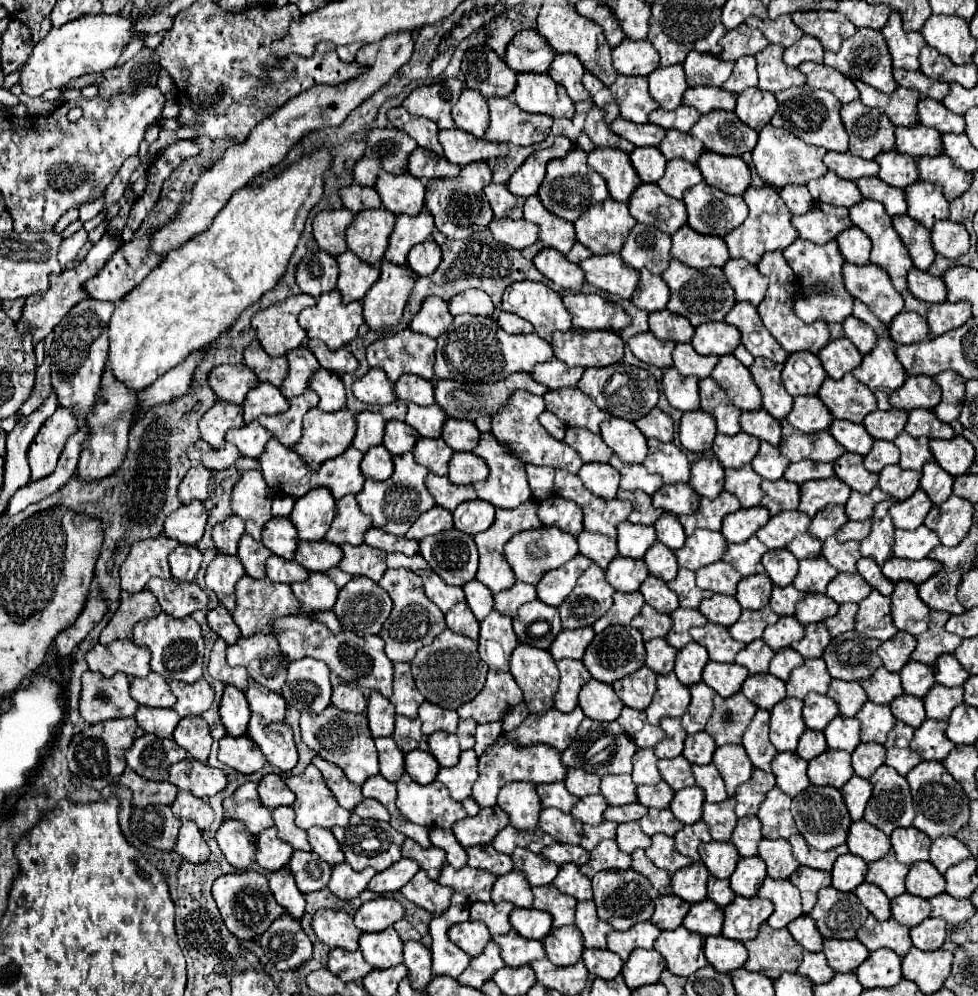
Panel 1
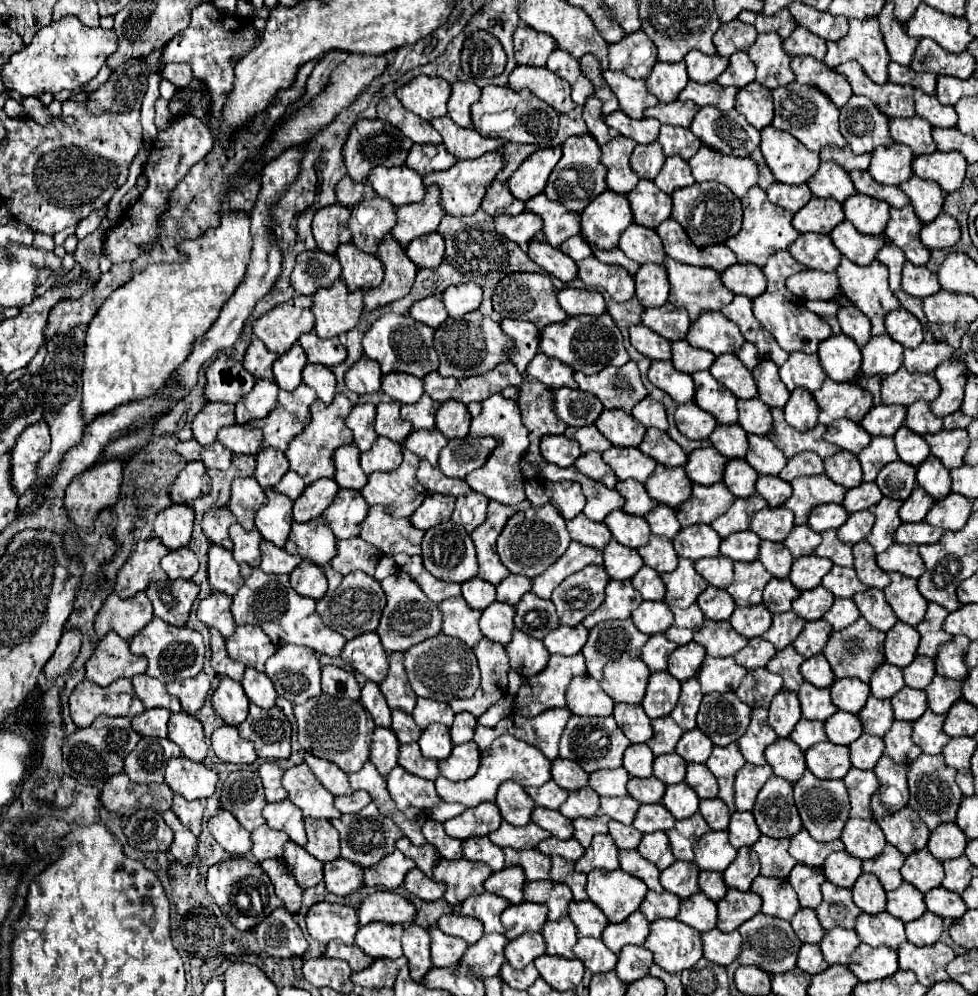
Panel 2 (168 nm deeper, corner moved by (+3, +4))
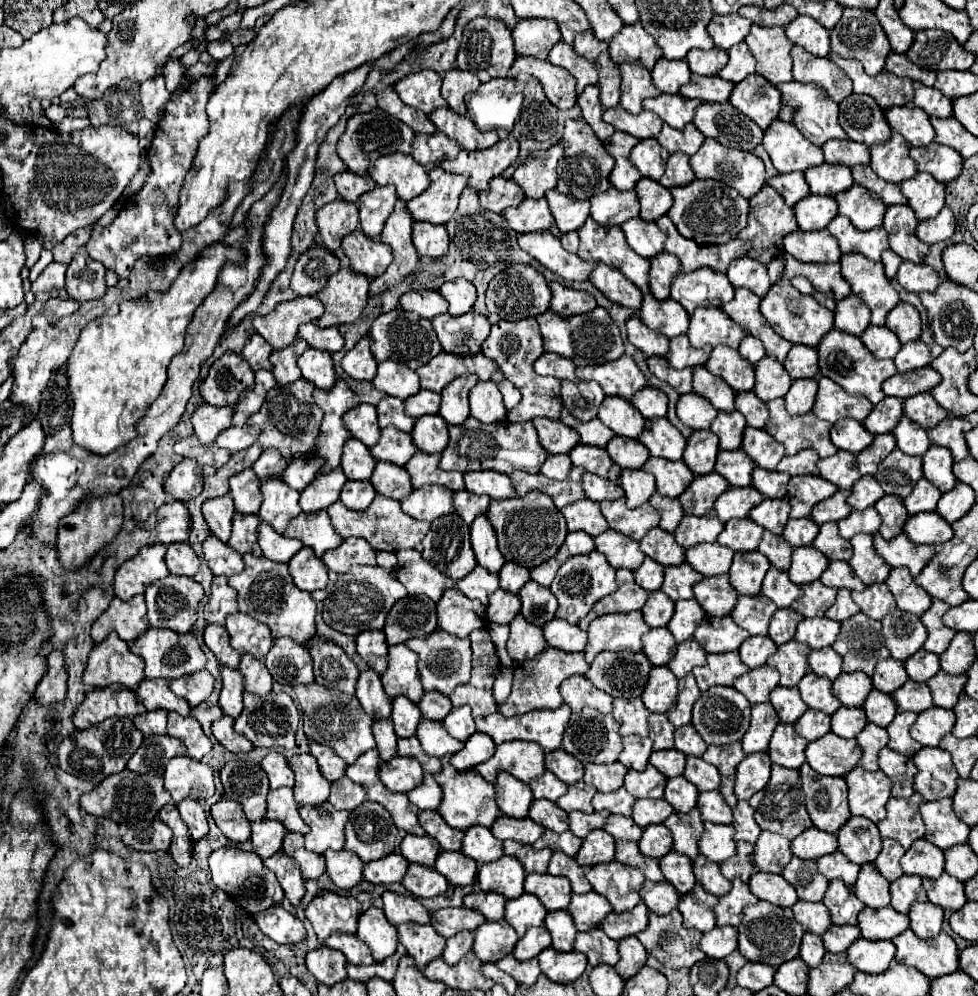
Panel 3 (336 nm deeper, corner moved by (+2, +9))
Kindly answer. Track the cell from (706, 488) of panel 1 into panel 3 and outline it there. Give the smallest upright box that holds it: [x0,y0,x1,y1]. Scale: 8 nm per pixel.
[684,430,718,476]

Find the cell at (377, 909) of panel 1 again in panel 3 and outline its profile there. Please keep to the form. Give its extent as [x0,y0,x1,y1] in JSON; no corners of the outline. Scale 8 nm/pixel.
[382,892,430,926]

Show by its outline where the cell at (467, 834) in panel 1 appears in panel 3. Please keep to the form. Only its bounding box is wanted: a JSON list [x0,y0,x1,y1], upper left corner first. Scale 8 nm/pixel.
[434,758,502,832]

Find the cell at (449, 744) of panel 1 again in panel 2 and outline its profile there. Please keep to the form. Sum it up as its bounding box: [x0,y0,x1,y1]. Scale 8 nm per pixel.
[419,725,453,759]

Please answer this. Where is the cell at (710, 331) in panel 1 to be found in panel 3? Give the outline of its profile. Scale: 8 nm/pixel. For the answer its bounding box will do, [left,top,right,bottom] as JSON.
[688,308,746,348]

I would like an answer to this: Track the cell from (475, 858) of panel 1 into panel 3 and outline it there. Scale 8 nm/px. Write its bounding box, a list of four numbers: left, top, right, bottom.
[462,826,504,864]

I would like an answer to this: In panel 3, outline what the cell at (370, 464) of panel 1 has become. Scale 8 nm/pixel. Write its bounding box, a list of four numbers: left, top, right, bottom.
[370,428,418,466]

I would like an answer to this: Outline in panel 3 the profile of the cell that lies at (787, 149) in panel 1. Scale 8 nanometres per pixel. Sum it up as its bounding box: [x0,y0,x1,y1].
[762,120,824,172]

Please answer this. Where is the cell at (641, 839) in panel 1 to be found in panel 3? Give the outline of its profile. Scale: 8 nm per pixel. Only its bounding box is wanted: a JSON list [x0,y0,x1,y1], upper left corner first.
[604,814,642,842]

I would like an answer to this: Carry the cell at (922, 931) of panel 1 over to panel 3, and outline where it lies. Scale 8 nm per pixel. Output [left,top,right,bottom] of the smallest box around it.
[908,902,944,938]

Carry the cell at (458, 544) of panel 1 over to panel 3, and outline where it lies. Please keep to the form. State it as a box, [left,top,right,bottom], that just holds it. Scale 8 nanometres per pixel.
[422,514,476,580]

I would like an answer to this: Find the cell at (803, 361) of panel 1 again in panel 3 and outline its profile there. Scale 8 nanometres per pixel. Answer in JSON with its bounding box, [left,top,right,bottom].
[784,346,820,380]

